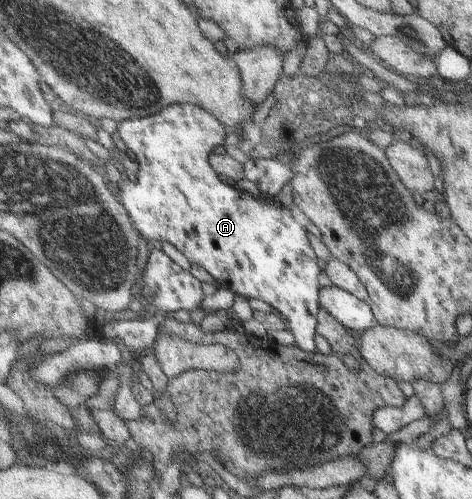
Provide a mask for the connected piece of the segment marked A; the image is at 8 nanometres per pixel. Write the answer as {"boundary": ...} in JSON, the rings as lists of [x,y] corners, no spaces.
{"boundary":[[[195,103],[174,104],[168,106],[164,111],[159,111],[158,115],[138,116],[121,121],[118,134],[124,141],[126,148],[135,153],[137,162],[142,165],[142,169],[140,173],[136,173],[137,180],[135,182],[122,179],[120,200],[128,208],[141,235],[145,236],[149,242],[154,243],[157,247],[162,240],[171,242],[192,263],[204,267],[222,287],[231,289],[236,294],[249,299],[266,301],[278,309],[284,318],[288,319],[290,328],[296,334],[298,345],[306,351],[316,352],[318,351],[316,335],[319,334],[319,319],[322,315],[322,288],[323,282],[326,281],[326,267],[322,267],[322,259],[318,258],[317,251],[314,251],[314,239],[310,239],[310,223],[302,223],[303,209],[295,201],[294,207],[281,207],[275,201],[271,204],[264,203],[264,201],[260,201],[260,197],[256,197],[257,195],[244,189],[243,184],[224,183],[220,179],[221,175],[214,169],[211,162],[211,150],[216,149],[218,145],[225,145],[228,133],[227,127],[223,125],[217,115],[212,115],[208,109],[198,107]]]}

